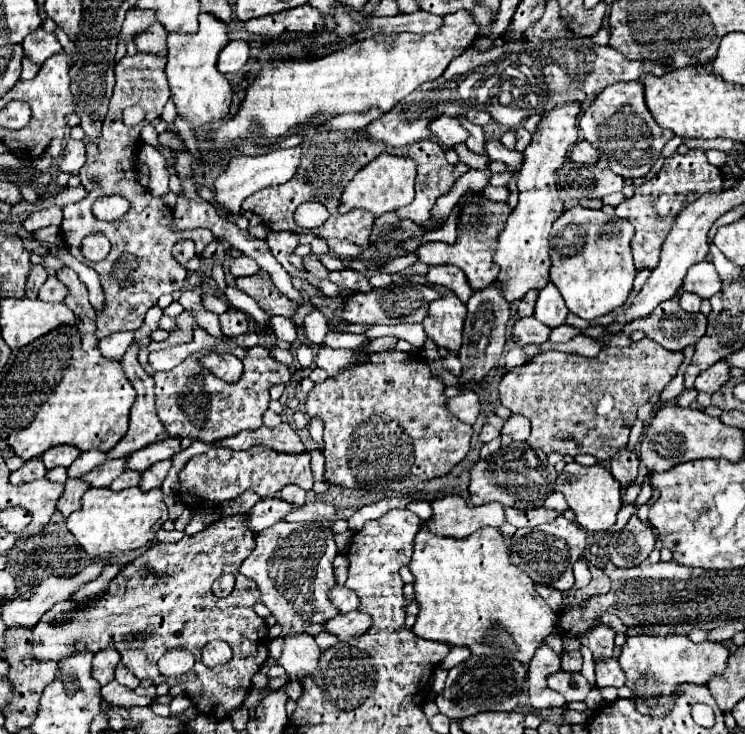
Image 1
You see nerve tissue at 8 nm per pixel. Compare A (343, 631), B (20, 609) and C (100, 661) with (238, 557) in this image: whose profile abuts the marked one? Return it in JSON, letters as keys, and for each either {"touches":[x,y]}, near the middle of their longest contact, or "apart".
{"A":"apart","B":{"touches":[49,610]},"C":{"touches":[112,648]}}

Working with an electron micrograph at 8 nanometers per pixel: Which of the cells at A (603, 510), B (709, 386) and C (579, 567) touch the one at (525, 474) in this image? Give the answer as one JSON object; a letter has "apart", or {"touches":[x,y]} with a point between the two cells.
{"A":{"touches":[555,482]},"B":"apart","C":"apart"}

